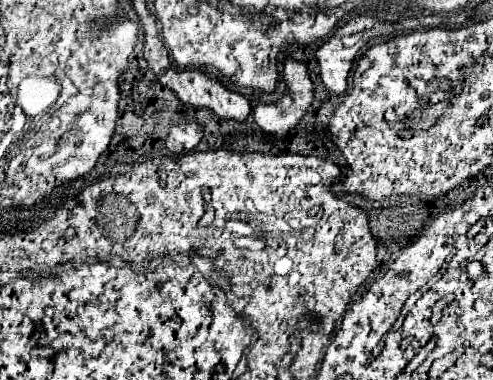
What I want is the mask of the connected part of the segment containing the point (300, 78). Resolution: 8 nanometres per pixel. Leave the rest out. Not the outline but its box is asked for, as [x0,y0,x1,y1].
[254,57,314,137]

